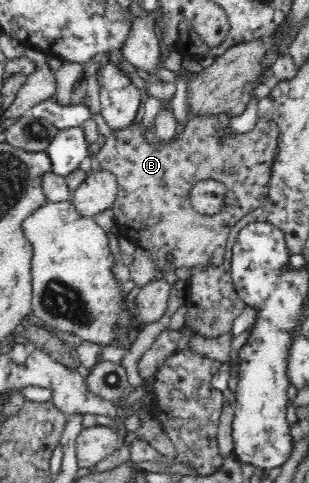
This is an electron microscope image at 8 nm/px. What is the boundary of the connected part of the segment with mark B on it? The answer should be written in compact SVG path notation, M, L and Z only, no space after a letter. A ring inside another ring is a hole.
M226 114L200 118L189 116L184 135L178 141L172 139L170 143L154 145L149 145L143 139L145 127L141 123L133 123L119 130L112 129L104 146L91 160L92 170L105 169L116 176L118 187L112 209L119 232L137 248L145 249L159 271L175 271L181 266L220 265L228 254L228 238L233 226L252 210L259 208L266 197L272 160L277 150L277 125L259 118L253 130L239 135L225 125L230 117ZM221 129L227 130L225 138L218 138L218 130ZM207 179L215 179L227 185L225 208L215 216L203 216L190 205L190 188L196 182Z

